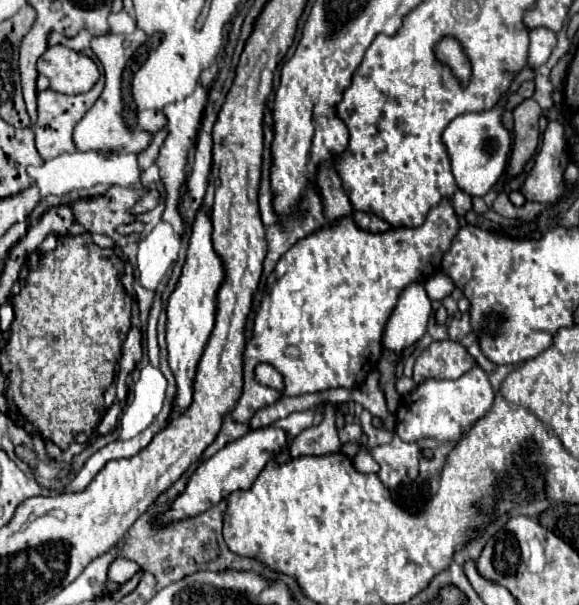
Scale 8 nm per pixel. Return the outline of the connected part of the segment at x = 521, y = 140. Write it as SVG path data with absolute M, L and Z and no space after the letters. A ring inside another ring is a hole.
M532 98L524 100L520 106L514 108L514 146L512 146L512 154L506 170L508 180L522 174L524 166L536 152L538 136L540 136L540 130L538 130L540 114L542 110L538 102Z

